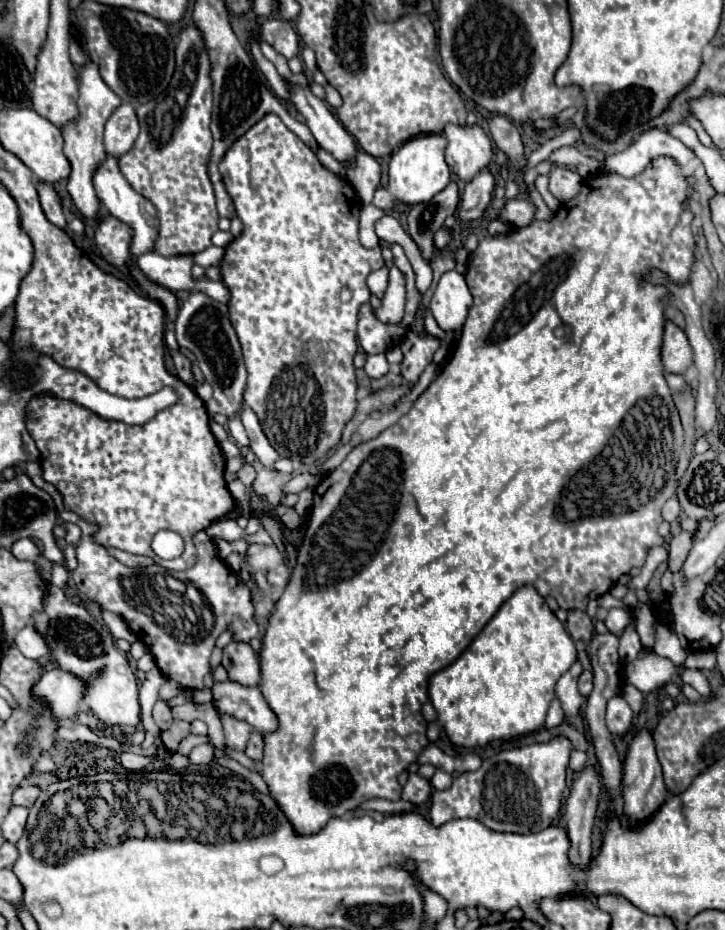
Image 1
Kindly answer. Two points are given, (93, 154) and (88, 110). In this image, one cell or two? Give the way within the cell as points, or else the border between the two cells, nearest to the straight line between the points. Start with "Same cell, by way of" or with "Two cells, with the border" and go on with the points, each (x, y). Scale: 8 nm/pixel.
Same cell, by way of (84, 132)

